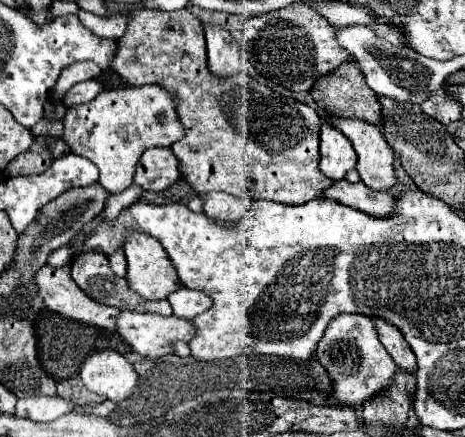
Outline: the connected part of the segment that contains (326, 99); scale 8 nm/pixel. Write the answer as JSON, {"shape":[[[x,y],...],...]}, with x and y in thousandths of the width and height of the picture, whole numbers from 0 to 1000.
{"shape":[[[740,144],[723,162],[688,176],[675,190],[675,199],[667,204],[667,217],[675,222],[680,259],[701,281],[710,281],[710,268],[748,268],[748,272],[774,272],[774,277],[817,291],[817,281],[826,272],[813,217],[787,195],[787,181],[783,181],[778,162],[766,153],[766,144]]]}

